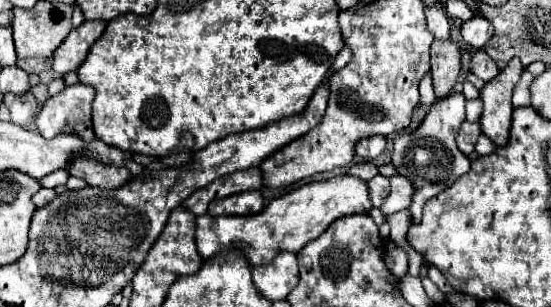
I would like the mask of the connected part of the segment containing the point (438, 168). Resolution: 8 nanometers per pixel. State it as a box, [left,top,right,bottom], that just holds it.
[391,93,469,225]

